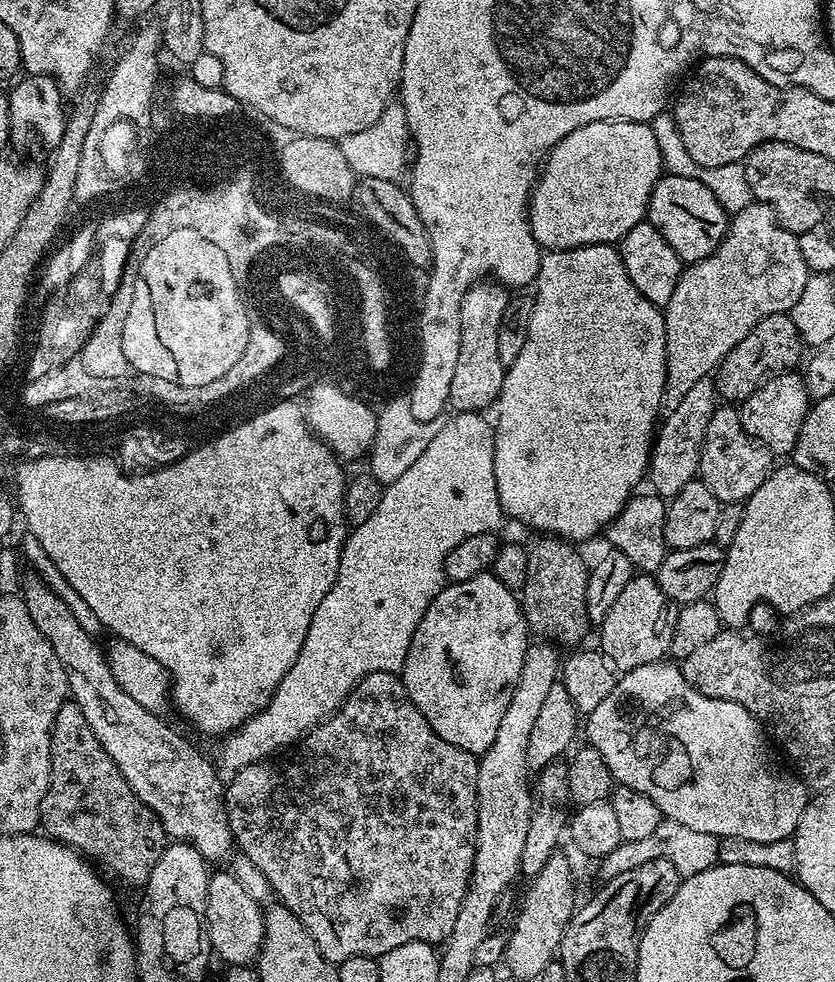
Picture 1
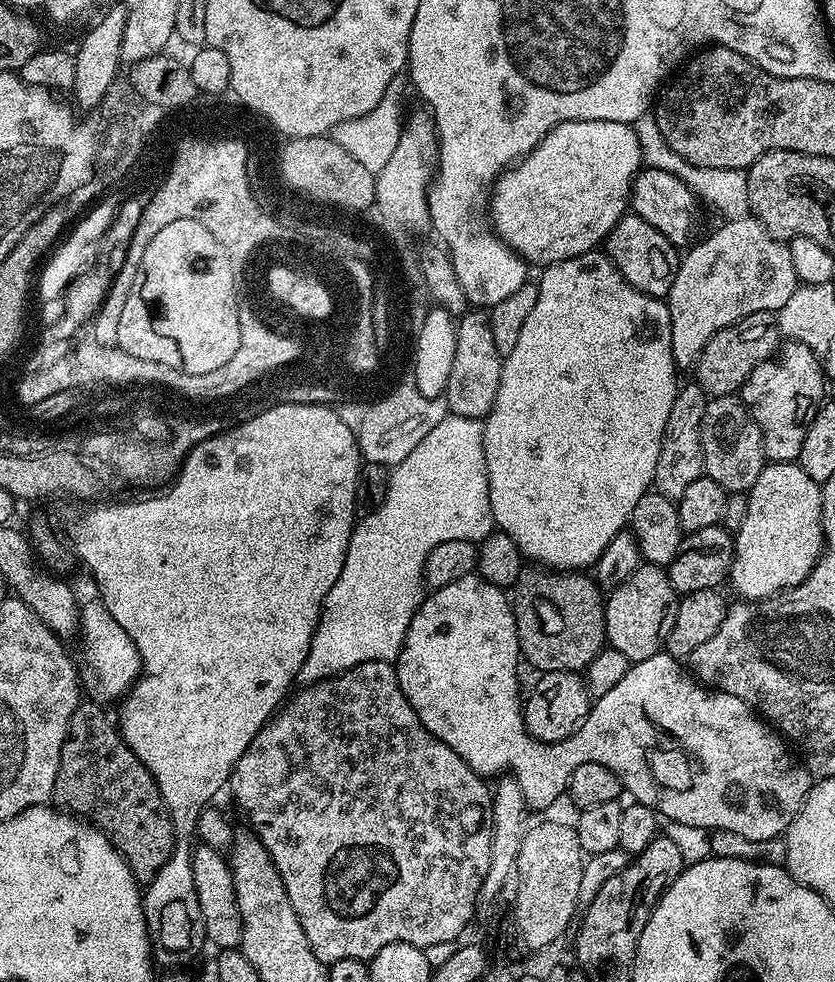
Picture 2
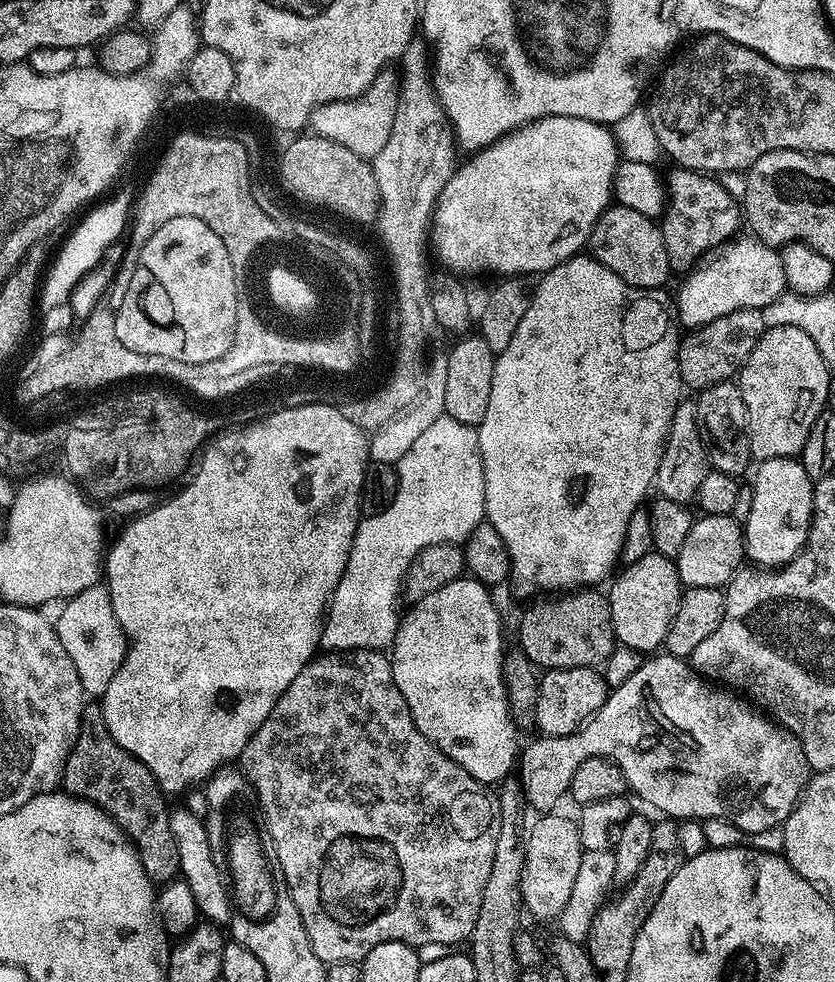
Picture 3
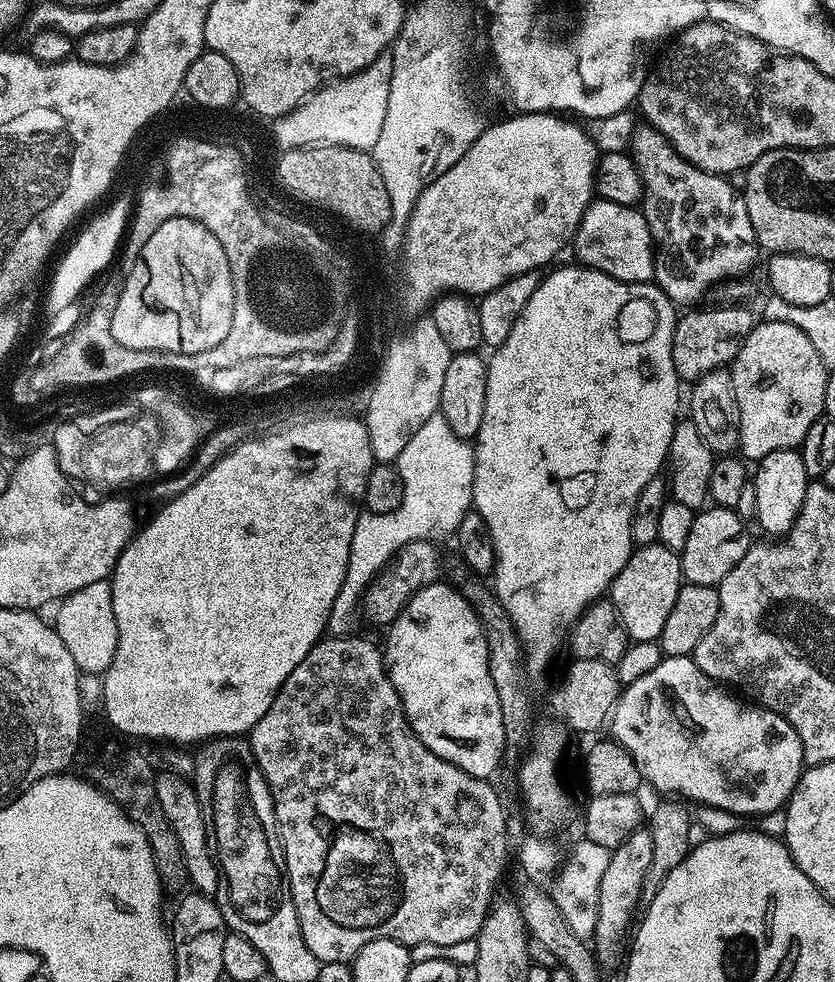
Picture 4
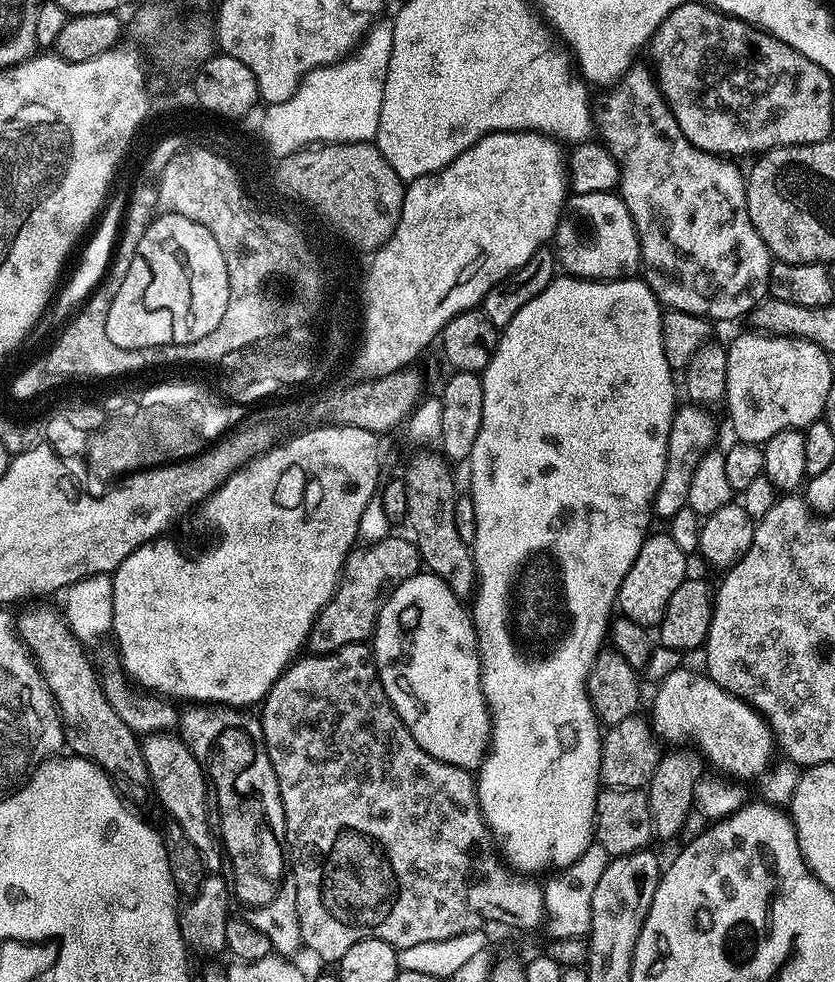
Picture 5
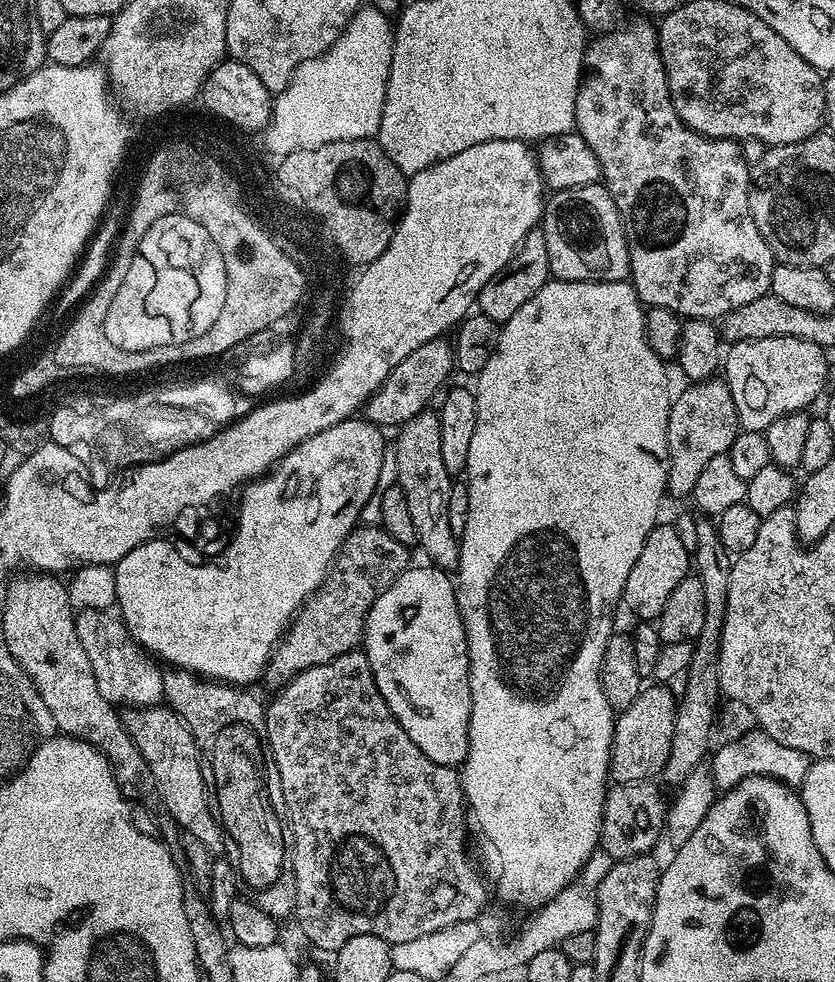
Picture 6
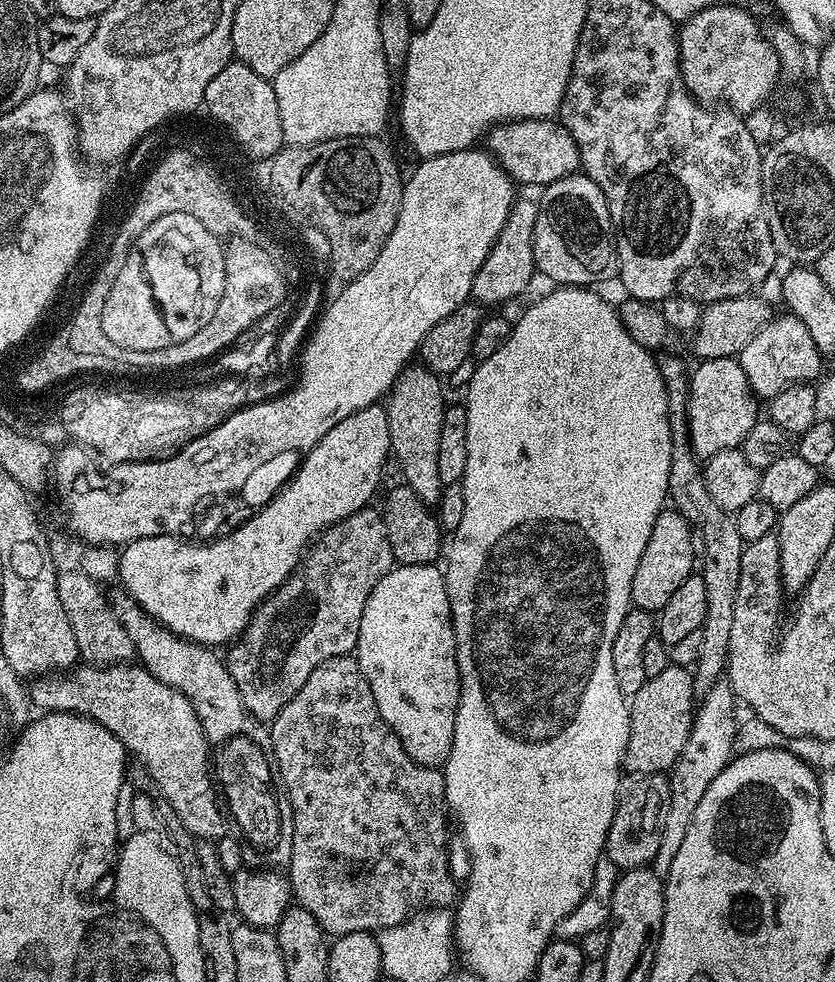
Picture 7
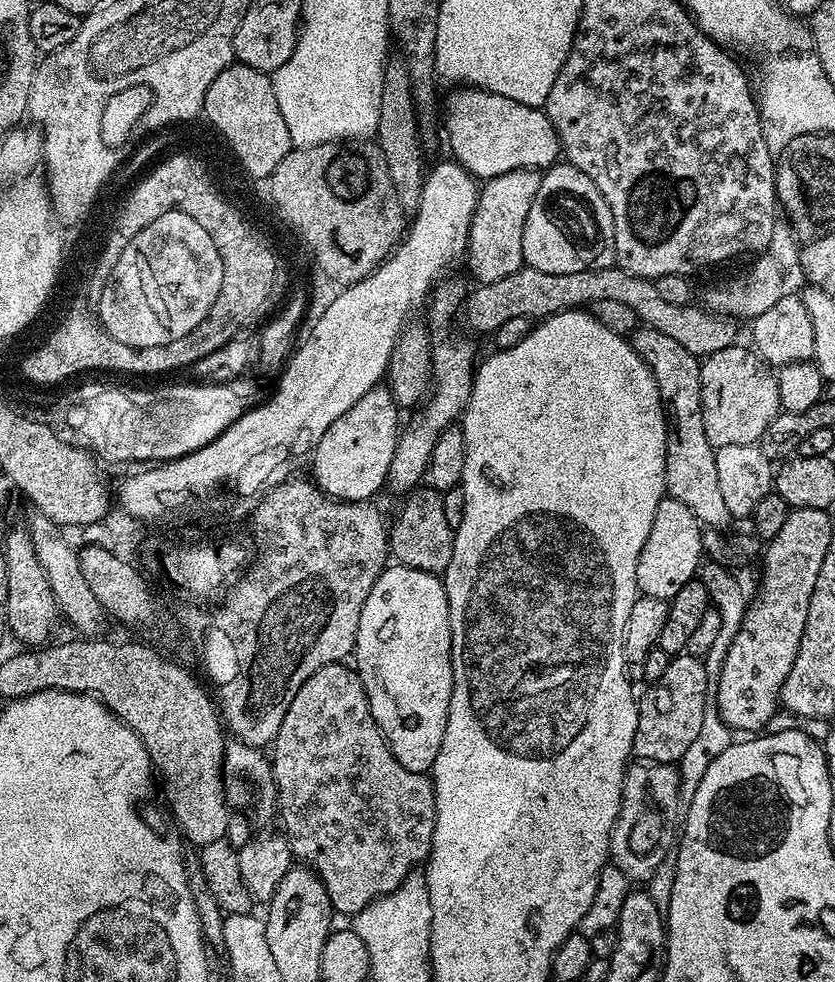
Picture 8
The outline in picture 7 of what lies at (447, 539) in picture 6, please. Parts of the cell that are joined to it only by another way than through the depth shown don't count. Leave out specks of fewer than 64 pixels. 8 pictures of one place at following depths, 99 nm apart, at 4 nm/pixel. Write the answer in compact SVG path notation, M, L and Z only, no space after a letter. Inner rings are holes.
M419 362L409 363L400 372L400 377L397 378L392 384L392 391L388 393L386 397L386 407L388 409L388 425L390 426L390 442L392 443L391 455L394 460L400 463L400 472L404 475L403 483L410 489L414 490L414 494L418 494L418 498L422 498L425 504L432 506L435 505L436 501L440 498L441 482L438 478L438 437L442 434L442 418L444 417L444 409L446 407L446 399L444 400L444 388L442 385L441 377L437 376L436 373L431 372L430 369L424 367Z

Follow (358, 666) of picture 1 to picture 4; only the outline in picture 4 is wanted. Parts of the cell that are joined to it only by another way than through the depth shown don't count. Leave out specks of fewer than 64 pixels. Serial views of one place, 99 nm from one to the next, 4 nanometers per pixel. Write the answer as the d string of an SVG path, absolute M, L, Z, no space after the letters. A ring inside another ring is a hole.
M441 412L433 413L426 422L418 427L394 461L396 468L402 474L404 493L402 494L402 506L390 514L374 514L367 510L361 511L358 522L354 526L354 538L350 542L350 558L346 566L346 578L342 582L342 590L338 590L338 598L334 598L330 628L333 633L340 634L345 631L348 619L352 616L352 610L357 609L358 599L364 589L375 579L377 573L388 564L395 556L396 551L406 542L426 540L435 537L435 532L455 533L458 522L462 522L464 515L473 507L472 483L474 482L474 466L476 454L473 445L462 439L454 430L450 430L450 422Z

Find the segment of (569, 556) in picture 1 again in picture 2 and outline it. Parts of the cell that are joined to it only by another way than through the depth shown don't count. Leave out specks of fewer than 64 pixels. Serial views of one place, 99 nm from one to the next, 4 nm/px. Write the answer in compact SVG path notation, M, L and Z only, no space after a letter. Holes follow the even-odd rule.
M528 566L520 574L514 595L511 597L512 613L516 616L516 629L520 643L520 655L537 668L537 673L583 673L590 662L606 646L606 618L604 617L605 593L591 575L580 570L545 570L540 566Z

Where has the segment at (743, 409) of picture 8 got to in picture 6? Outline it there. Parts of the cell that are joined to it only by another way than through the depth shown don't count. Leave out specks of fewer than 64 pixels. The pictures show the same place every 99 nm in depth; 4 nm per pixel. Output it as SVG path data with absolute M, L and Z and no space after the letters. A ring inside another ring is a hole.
M723 379L697 380L675 393L668 419L668 491L667 495L691 497L702 470L712 458L727 453L737 432L740 419L734 398Z

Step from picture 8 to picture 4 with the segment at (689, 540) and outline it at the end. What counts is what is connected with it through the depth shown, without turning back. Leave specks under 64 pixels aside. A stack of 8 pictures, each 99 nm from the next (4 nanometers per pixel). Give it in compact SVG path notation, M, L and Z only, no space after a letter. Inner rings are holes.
M657 542L637 547L632 556L622 566L622 570L612 580L610 599L618 610L622 626L628 632L629 641L659 641L662 626L670 615L678 590L682 583L680 557L667 545Z

